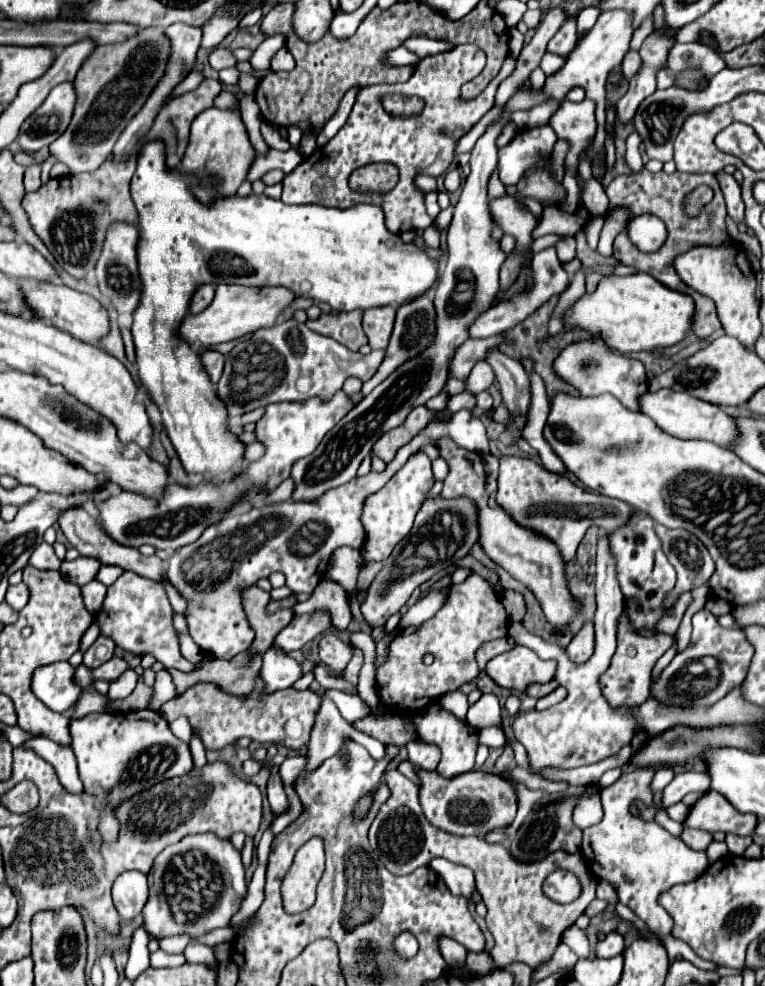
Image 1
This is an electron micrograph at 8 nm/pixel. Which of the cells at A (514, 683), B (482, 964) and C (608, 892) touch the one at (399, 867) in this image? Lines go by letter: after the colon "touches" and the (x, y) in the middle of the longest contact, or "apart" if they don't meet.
A: apart
B: touches (492, 959)
C: touches (596, 888)

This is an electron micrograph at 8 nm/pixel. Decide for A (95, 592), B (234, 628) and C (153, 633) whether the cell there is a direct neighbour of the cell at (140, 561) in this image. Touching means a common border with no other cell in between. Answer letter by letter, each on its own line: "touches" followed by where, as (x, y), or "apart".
A: apart
B: touches (166, 571)
C: touches (143, 576)

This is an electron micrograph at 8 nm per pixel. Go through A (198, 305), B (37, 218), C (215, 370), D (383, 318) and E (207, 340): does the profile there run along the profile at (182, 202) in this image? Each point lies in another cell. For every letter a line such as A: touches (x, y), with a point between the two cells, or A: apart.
A: touches (195, 293)
B: touches (130, 187)
C: touches (207, 370)
D: touches (381, 305)
E: touches (259, 285)

